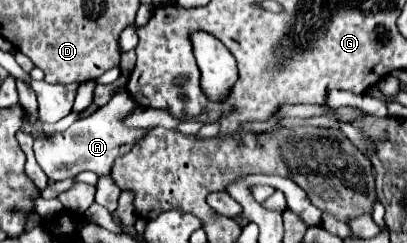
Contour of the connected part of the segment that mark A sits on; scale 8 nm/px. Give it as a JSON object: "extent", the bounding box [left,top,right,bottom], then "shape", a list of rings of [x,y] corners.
{"extent":[34,91,148,182],"shape":[[[124,91],[114,95],[108,105],[100,107],[88,119],[80,119],[72,123],[66,131],[54,133],[52,137],[36,139],[34,153],[38,165],[48,175],[48,179],[54,182],[74,177],[86,170],[92,170],[94,173],[110,173],[114,161],[122,157],[126,151],[130,151],[130,147],[142,137],[140,133],[144,133],[144,137],[148,135],[148,129],[130,129],[122,123],[136,107],[138,107],[136,101],[132,101],[132,97]]]}

